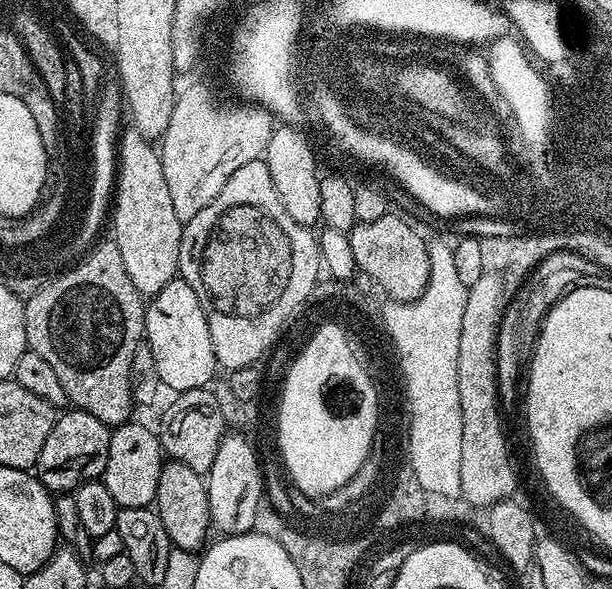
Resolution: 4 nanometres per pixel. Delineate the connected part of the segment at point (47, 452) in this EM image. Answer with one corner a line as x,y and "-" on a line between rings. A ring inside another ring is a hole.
71,407
63,412
56,416
53,431
49,431
45,444
41,446
41,455
37,455
37,463
33,466
39,482
55,495
70,494
86,481
102,478
111,438
109,426
94,415
89,415
89,411

